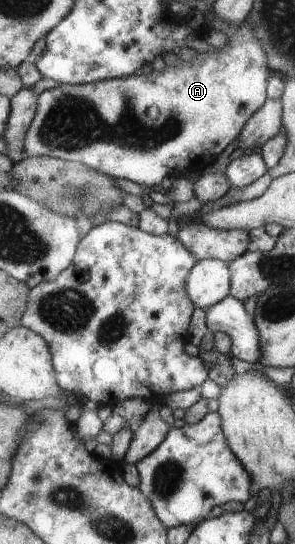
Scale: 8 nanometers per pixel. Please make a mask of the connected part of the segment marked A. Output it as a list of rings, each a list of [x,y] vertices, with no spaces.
[[[243,24],[239,26],[239,31],[227,41],[227,45],[223,47],[223,49],[215,49],[213,53],[199,53],[193,61],[191,61],[191,65],[187,65],[185,61],[181,61],[179,63],[179,67],[165,67],[161,73],[157,73],[157,71],[153,71],[153,73],[149,73],[149,75],[137,75],[139,73],[139,70],[137,72],[134,72],[132,75],[124,76],[121,78],[112,78],[109,80],[101,80],[100,82],[92,82],[89,84],[60,84],[57,85],[57,87],[53,87],[53,89],[49,89],[47,91],[43,91],[41,95],[37,96],[37,102],[36,102],[36,114],[35,118],[32,120],[32,126],[30,127],[28,131],[28,136],[26,136],[26,143],[24,146],[26,147],[26,152],[28,151],[29,156],[42,156],[42,157],[49,157],[49,158],[58,158],[61,160],[66,160],[69,162],[78,162],[82,165],[85,165],[86,167],[89,167],[90,169],[93,169],[94,171],[97,171],[98,173],[107,175],[108,177],[116,177],[116,178],[122,178],[127,179],[129,181],[135,182],[143,188],[152,188],[157,187],[160,185],[164,180],[168,177],[171,178],[181,178],[182,176],[189,175],[192,172],[204,172],[206,167],[212,166],[213,163],[217,161],[217,159],[220,157],[224,149],[232,143],[232,141],[235,141],[239,138],[239,135],[241,134],[241,131],[245,128],[245,125],[247,124],[247,121],[263,106],[263,103],[267,101],[268,95],[267,95],[267,88],[268,88],[268,80],[270,77],[271,70],[268,67],[268,55],[266,54],[266,49],[264,47],[264,43],[260,39],[260,37],[256,34],[256,29],[251,24]]]

